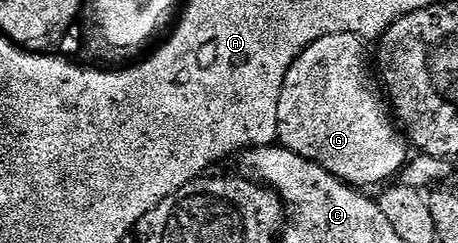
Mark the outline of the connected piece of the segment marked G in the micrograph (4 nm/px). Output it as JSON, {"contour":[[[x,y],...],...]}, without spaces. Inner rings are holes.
{"contour":[[[335,36],[332,38],[319,38],[317,42],[313,42],[308,48],[304,48],[302,50],[302,53],[298,55],[297,58],[294,59],[294,63],[290,65],[290,69],[286,72],[286,79],[282,82],[282,94],[278,98],[278,142],[281,143],[281,145],[285,146],[286,149],[291,150],[293,154],[299,154],[301,158],[306,158],[309,160],[309,162],[315,162],[318,166],[323,166],[326,171],[328,171],[330,174],[335,174],[337,178],[341,178],[343,182],[347,184],[353,184],[355,187],[358,188],[366,188],[362,186],[374,186],[377,184],[377,182],[385,183],[387,180],[385,178],[390,178],[399,173],[405,167],[407,161],[408,161],[408,153],[406,154],[406,150],[408,151],[408,142],[407,139],[404,137],[403,131],[399,129],[399,127],[396,125],[393,118],[390,117],[389,113],[384,112],[384,106],[383,103],[380,101],[379,95],[376,93],[376,86],[375,83],[372,81],[372,74],[371,71],[368,69],[368,58],[366,55],[366,58],[364,55],[362,55],[362,50],[364,50],[363,43],[359,42],[356,38],[343,38],[341,36]]]}

